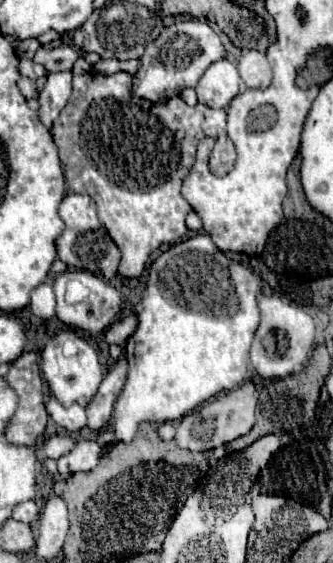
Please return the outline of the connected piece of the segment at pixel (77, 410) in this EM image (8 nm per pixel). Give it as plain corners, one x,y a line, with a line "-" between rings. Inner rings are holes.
46,395
46,411
48,415
62,427
66,427
68,431
78,431
82,427
86,427
86,413
84,407
80,407
78,403
70,405
68,409
64,405
60,405
58,401
52,399
52,395

